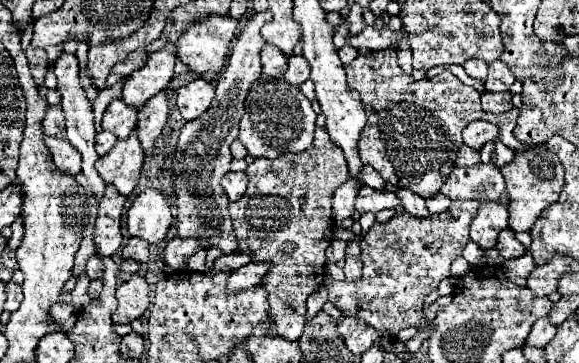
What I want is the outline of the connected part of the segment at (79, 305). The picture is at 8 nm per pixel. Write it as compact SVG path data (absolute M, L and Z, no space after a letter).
M86 272L76 278L76 288L72 290L72 306L74 306L76 310L82 310L82 308L90 302L88 284L90 284L90 278L88 278Z

